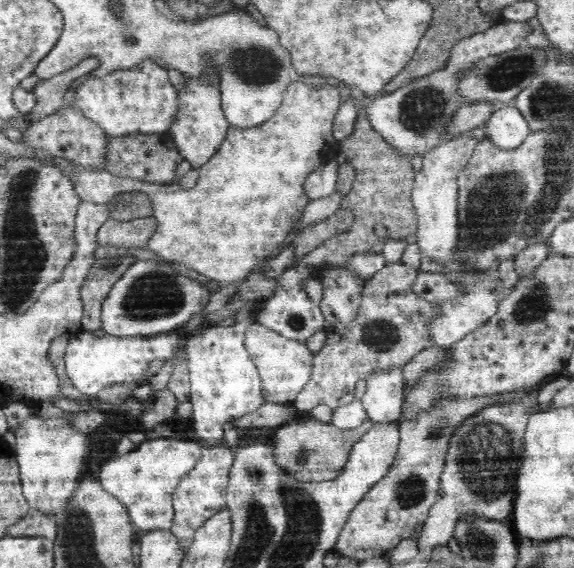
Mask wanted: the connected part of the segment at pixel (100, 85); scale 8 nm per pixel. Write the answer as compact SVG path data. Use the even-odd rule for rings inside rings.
M144 61L136 70L112 73L101 78L89 77L78 87L73 104L85 117L100 125L108 137L168 131L176 120L178 92L170 83L166 69L154 61Z

